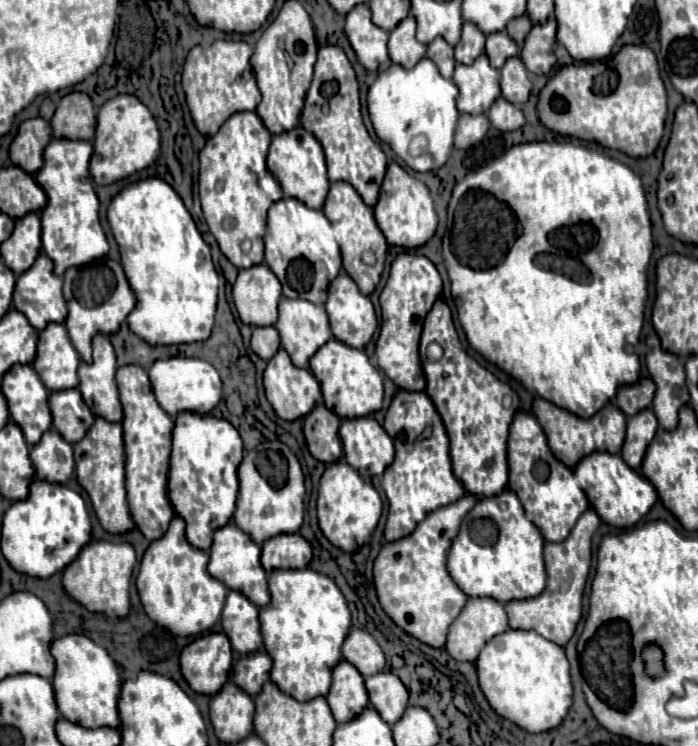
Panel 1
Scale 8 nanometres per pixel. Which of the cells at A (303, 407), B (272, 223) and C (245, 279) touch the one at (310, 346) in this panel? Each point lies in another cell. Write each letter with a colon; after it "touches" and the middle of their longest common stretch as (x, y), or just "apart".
A: touches (292, 360)
B: touches (311, 301)
C: touches (277, 311)

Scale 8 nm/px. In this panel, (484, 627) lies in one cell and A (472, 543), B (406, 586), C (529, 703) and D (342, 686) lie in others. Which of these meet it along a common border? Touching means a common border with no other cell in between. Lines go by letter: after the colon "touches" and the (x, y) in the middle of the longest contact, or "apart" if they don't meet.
A: touches (487, 597)
B: touches (453, 620)
C: touches (487, 641)
D: apart

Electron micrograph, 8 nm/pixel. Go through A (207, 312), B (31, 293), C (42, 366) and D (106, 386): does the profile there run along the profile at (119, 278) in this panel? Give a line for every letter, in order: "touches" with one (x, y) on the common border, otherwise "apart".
A: touches (130, 287)
B: touches (64, 299)
C: touches (71, 341)
D: touches (91, 346)

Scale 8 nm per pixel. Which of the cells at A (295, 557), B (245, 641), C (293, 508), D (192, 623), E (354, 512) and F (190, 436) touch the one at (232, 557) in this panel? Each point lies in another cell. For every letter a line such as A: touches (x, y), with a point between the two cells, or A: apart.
A: touches (260, 561)
B: touches (245, 596)
C: touches (246, 533)
D: touches (213, 576)
E: apart
F: touches (216, 531)

